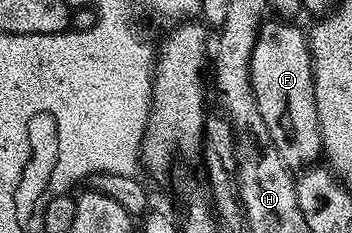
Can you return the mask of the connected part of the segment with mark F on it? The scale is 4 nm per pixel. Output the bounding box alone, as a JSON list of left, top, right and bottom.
[251,17,323,169]

